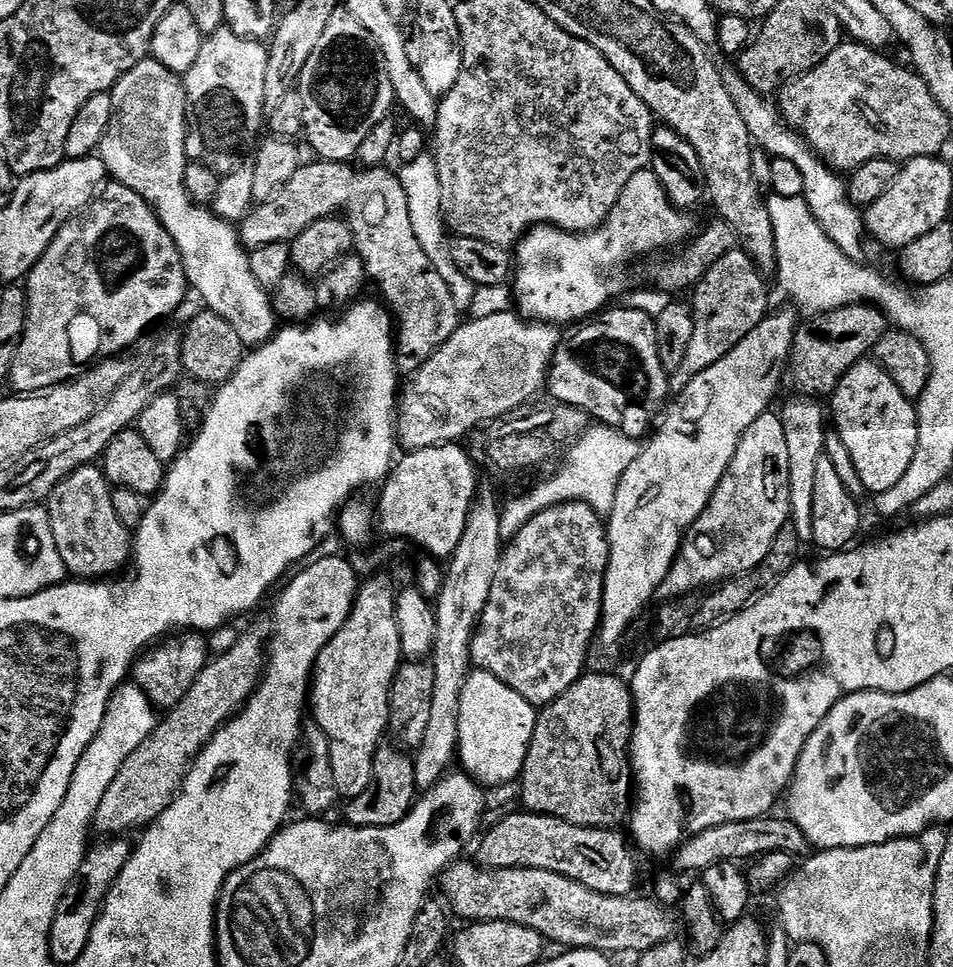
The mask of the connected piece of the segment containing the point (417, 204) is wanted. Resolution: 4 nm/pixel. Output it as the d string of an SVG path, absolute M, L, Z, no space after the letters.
M425 152L411 163L404 164L398 172L403 189L407 194L407 205L410 206L410 222L417 235L418 244L422 246L426 256L433 263L438 274L445 280L446 286L453 295L454 306L458 307L460 313L467 313L474 300L477 286L466 278L464 272L452 260L451 248L448 243L448 227L444 222L444 212L441 210L442 188L438 179L438 170L435 157Z

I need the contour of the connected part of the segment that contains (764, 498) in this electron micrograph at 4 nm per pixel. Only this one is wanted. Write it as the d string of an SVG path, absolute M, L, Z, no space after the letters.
M769 410L755 420L746 434L742 434L738 450L726 474L720 479L720 485L714 490L706 510L688 529L680 545L680 552L662 582L659 595L668 599L665 601L672 602L675 596L688 596L691 592L700 591L703 593L713 586L723 584L725 580L752 572L762 562L762 558L766 558L770 546L774 546L774 538L778 538L778 534L790 522L791 515L790 454L786 447L786 430L779 415Z

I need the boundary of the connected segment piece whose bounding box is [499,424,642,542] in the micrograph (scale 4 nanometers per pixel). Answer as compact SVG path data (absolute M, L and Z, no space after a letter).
M601 424L591 425L584 436L563 457L562 466L550 477L544 479L528 492L504 502L500 512L500 536L504 542L514 539L531 517L542 510L572 501L589 505L601 516L607 516L614 508L618 482L640 453L641 443L622 435L616 428Z

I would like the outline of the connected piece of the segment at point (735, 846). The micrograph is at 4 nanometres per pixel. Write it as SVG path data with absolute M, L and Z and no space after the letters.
M769 814L742 822L726 822L722 826L714 826L710 830L704 830L702 834L698 834L681 844L674 859L682 871L702 874L718 862L726 862L727 860L755 862L761 856L769 856L775 852L787 852L793 858L800 858L809 851L809 848L806 834L802 834L802 830L794 821L787 818L779 820L776 814Z

